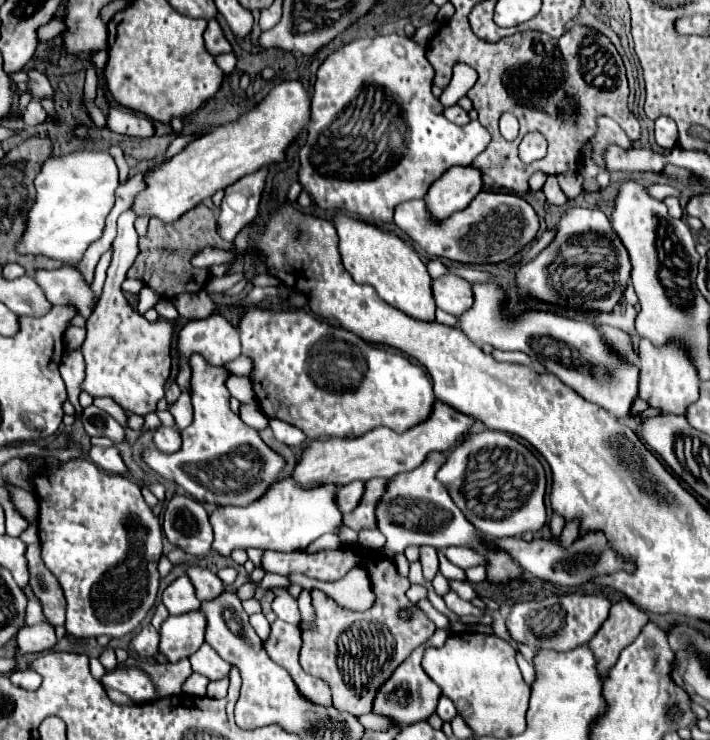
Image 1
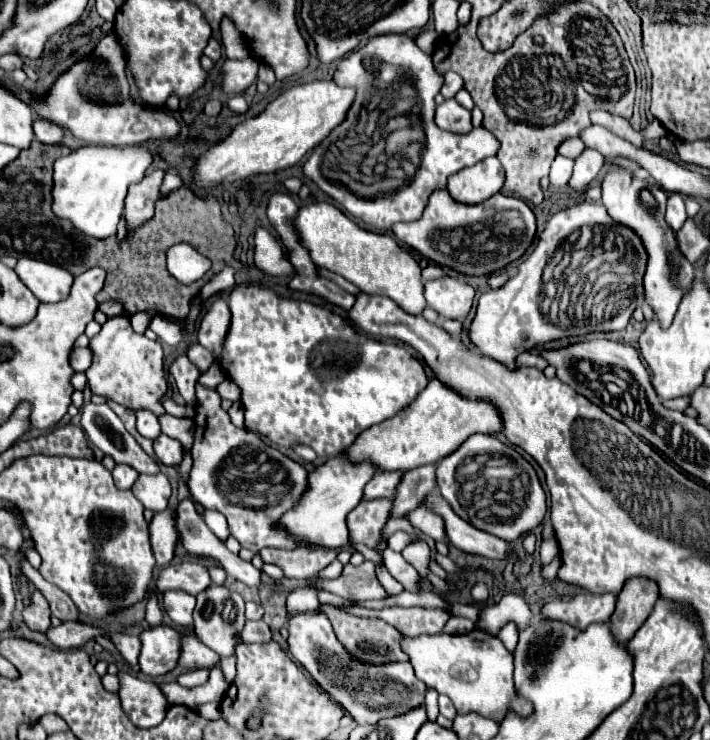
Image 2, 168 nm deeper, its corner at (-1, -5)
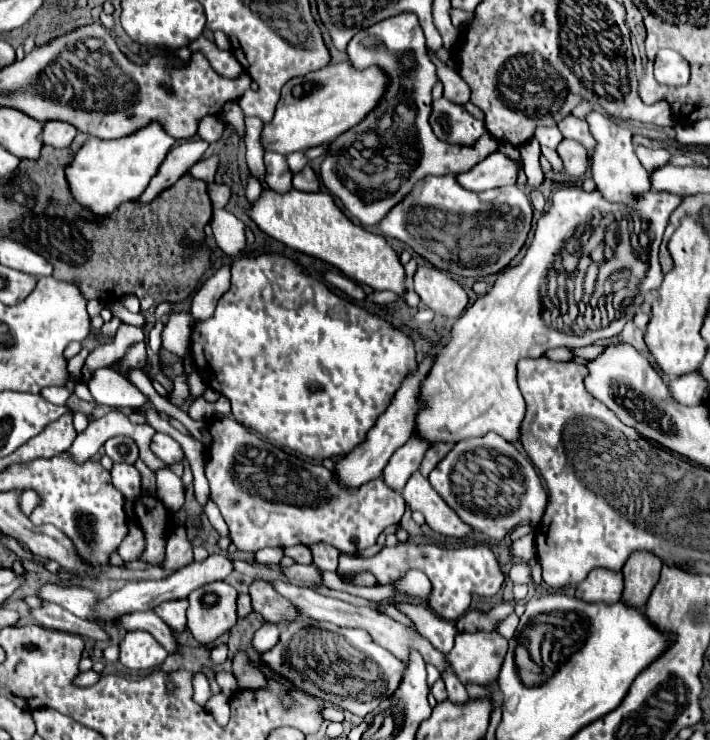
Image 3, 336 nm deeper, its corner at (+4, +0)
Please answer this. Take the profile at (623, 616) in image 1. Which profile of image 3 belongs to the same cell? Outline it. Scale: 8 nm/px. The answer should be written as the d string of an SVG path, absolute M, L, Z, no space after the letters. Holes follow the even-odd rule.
M633 552L623 566L625 590L623 602L631 606L645 606L651 590L655 588L661 572L661 558L651 552Z

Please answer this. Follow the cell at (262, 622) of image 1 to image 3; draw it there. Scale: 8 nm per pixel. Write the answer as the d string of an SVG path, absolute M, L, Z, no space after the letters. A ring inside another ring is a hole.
M220 644L210 652L210 664L215 667L223 664L228 657L228 648L226 644Z

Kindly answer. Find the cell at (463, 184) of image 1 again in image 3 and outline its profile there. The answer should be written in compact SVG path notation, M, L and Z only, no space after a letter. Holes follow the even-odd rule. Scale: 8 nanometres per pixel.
M493 152L479 164L475 164L471 170L459 174L459 184L465 186L467 190L473 192L483 192L491 188L501 188L501 186L511 186L517 182L521 164L505 156L503 152Z

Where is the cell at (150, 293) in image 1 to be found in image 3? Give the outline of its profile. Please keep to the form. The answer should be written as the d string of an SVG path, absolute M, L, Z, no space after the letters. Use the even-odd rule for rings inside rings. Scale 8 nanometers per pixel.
M159 320L155 326L153 326L153 330L149 332L149 338L147 338L147 346L151 348L151 350L155 350L155 352L159 352L159 344L161 344L161 330L163 330L163 322Z

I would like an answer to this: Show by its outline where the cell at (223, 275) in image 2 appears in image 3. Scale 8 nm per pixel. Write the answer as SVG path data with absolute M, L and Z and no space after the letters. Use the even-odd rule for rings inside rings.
M215 210L211 220L213 236L217 246L229 257L237 256L245 250L245 226L227 210Z

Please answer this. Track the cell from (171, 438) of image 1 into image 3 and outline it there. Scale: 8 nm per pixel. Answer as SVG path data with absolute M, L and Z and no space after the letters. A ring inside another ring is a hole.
M155 432L151 450L155 456L159 456L167 464L175 464L175 462L183 460L183 448L179 446L179 442L175 442L171 436L161 434L161 432Z

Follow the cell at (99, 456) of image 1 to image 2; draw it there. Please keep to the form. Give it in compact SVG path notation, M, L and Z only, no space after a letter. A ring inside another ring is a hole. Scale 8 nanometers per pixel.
M116 465L114 471L112 471L112 477L114 477L116 487L120 487L120 489L130 489L132 483L138 479L138 471L132 469L130 465Z

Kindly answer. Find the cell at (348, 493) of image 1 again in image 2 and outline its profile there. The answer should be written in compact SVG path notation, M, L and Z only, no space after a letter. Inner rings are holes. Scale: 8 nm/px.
M376 473L372 481L364 487L362 501L372 501L380 497L392 499L392 489L396 489L396 481L400 481L402 473Z

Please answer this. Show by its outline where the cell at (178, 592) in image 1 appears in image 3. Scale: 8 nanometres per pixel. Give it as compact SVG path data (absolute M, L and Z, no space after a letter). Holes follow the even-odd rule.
M173 600L173 602L163 602L155 608L155 614L159 618L163 618L163 622L175 632L183 632L187 628L187 618L185 618L185 610L187 610L187 600Z

